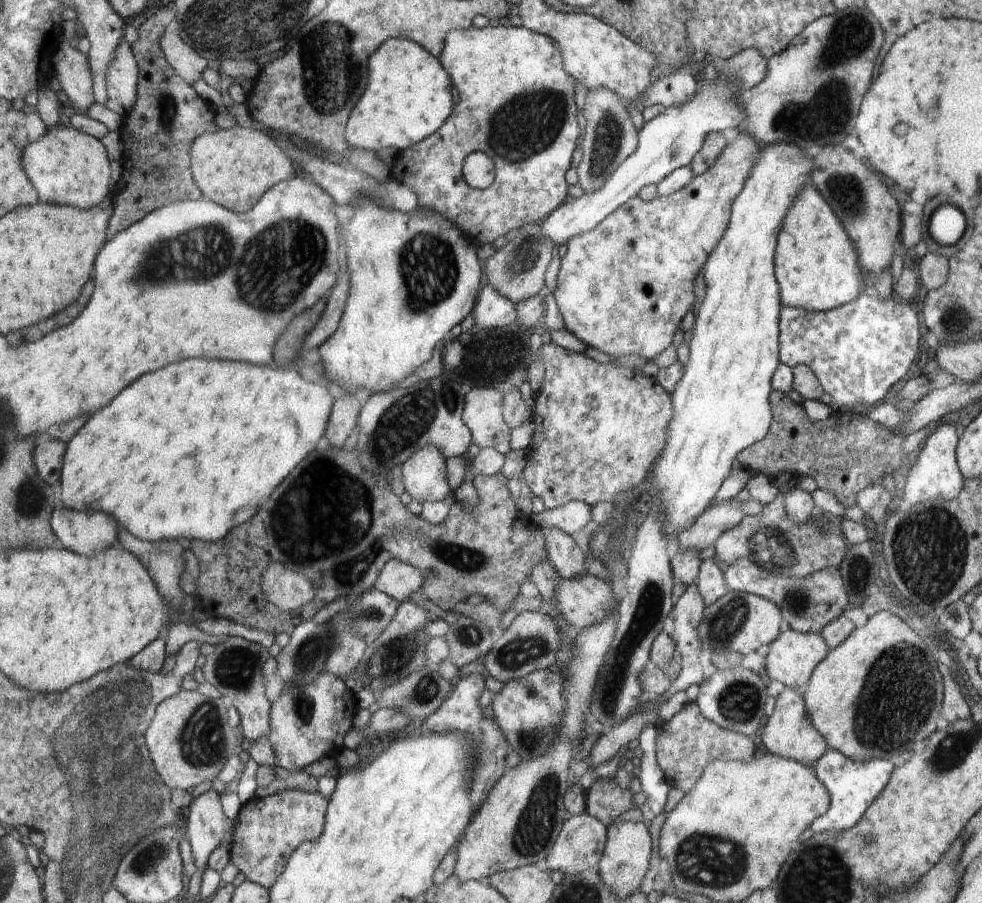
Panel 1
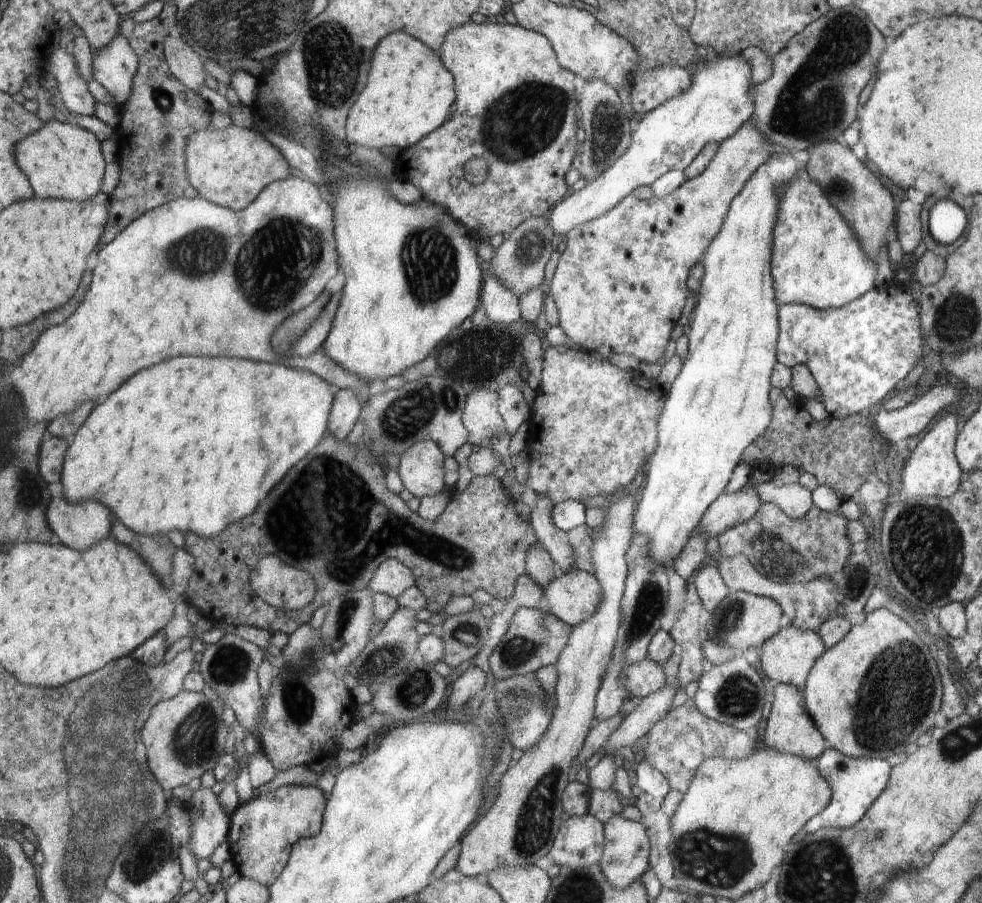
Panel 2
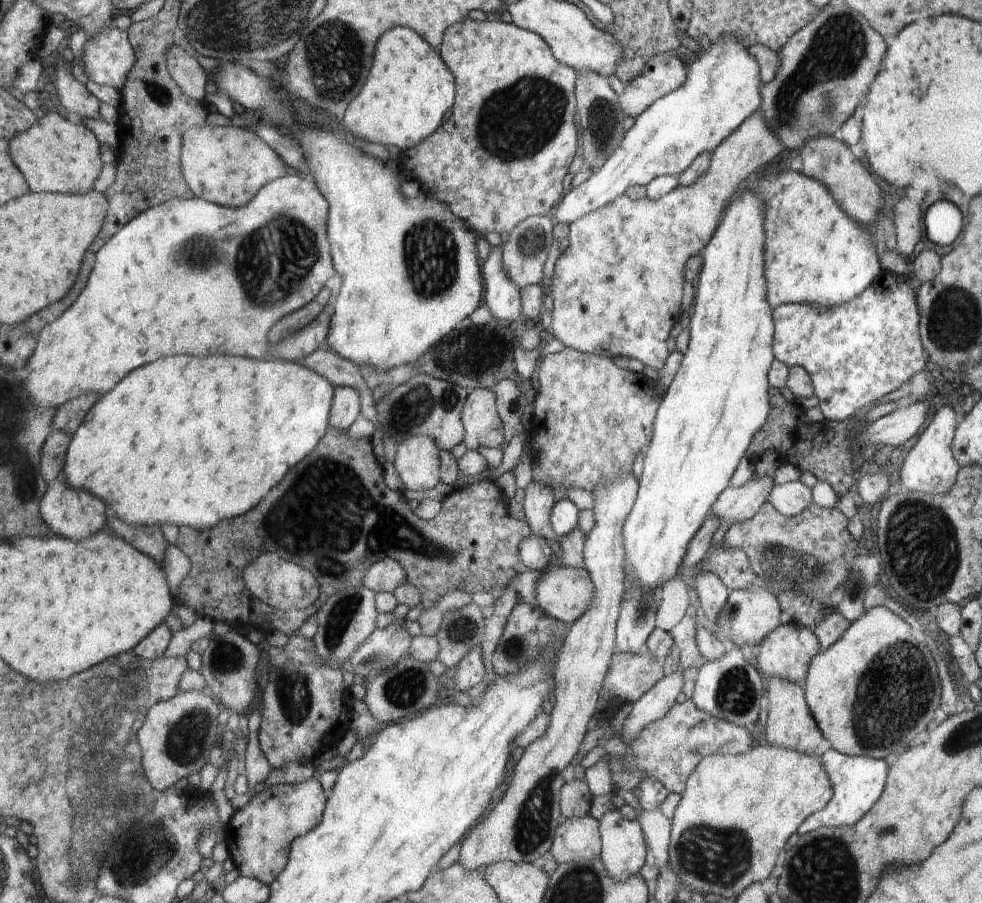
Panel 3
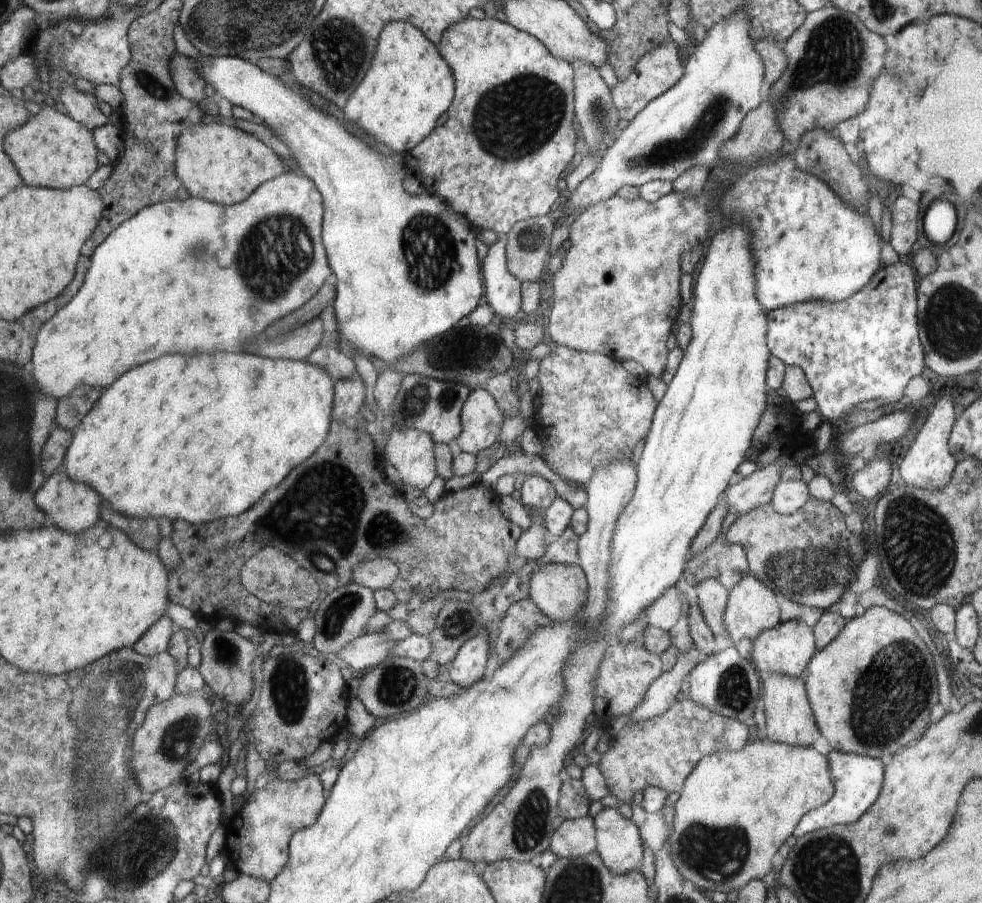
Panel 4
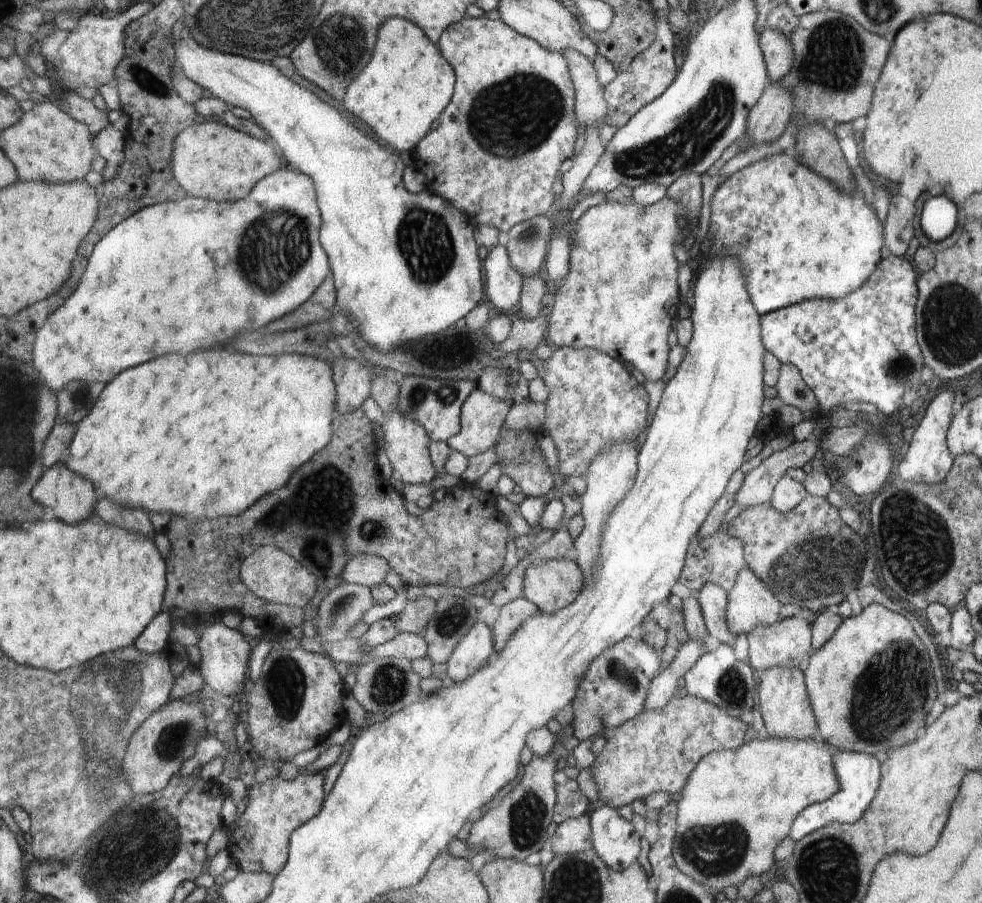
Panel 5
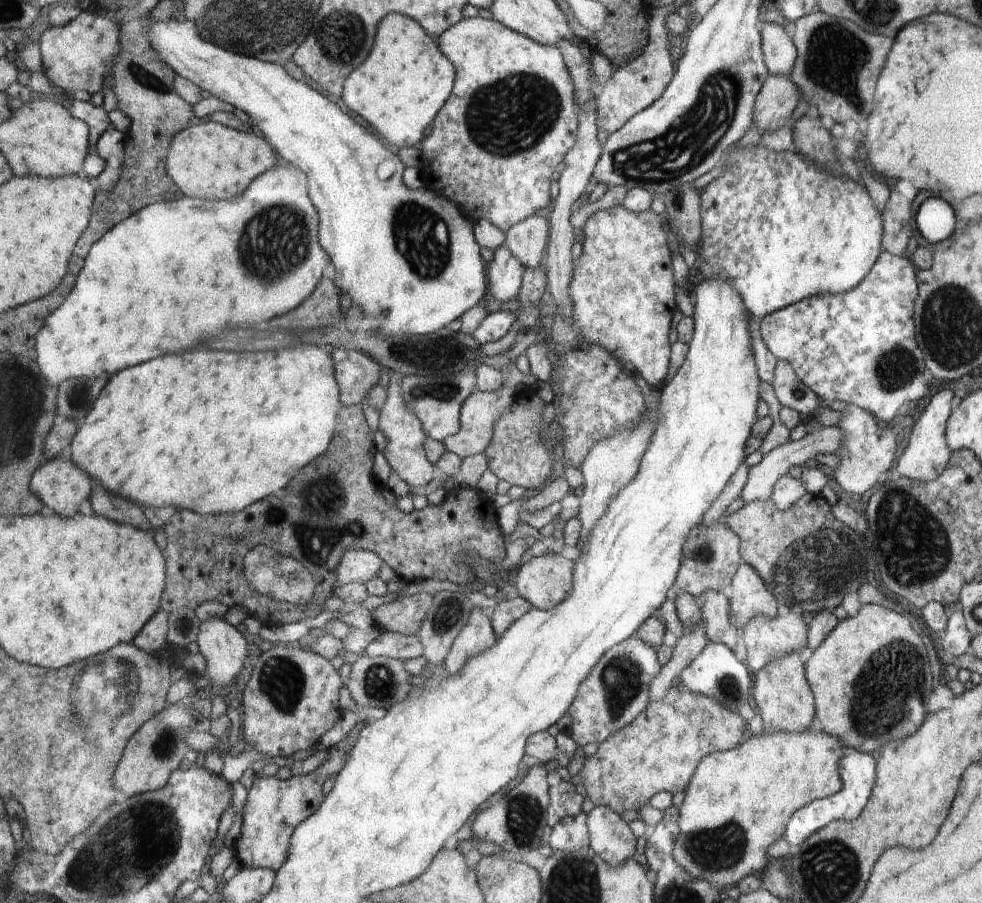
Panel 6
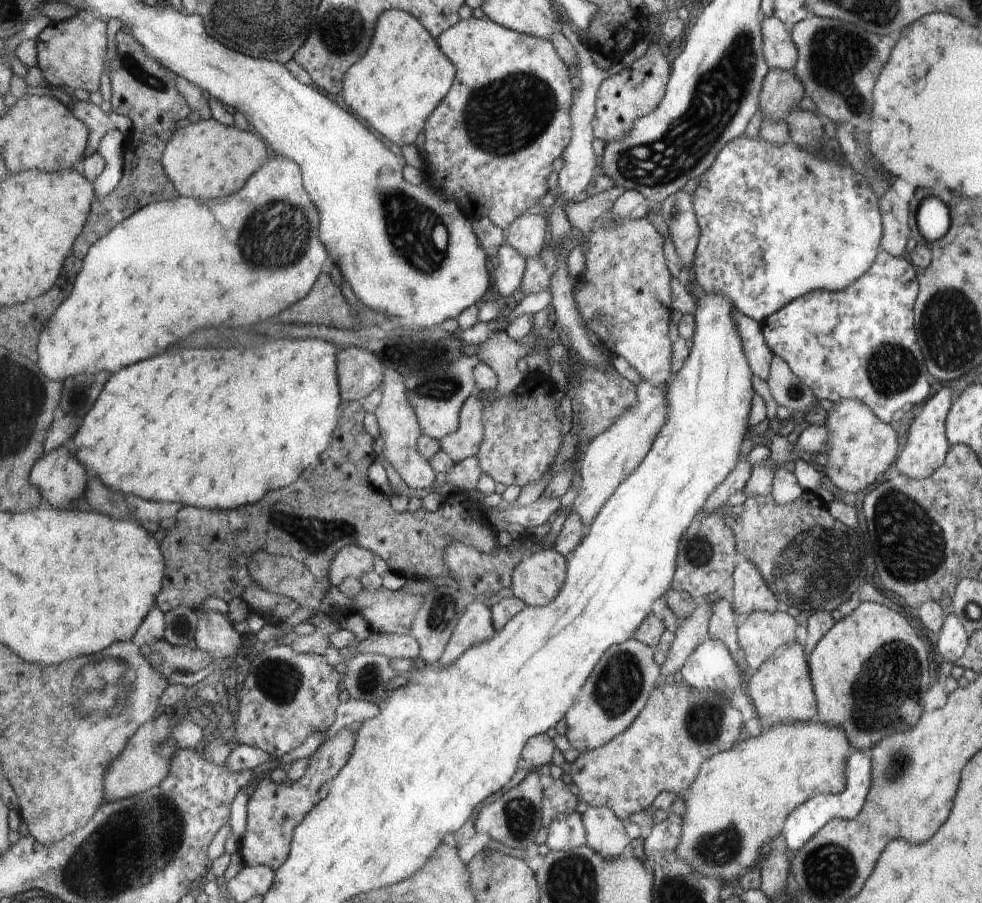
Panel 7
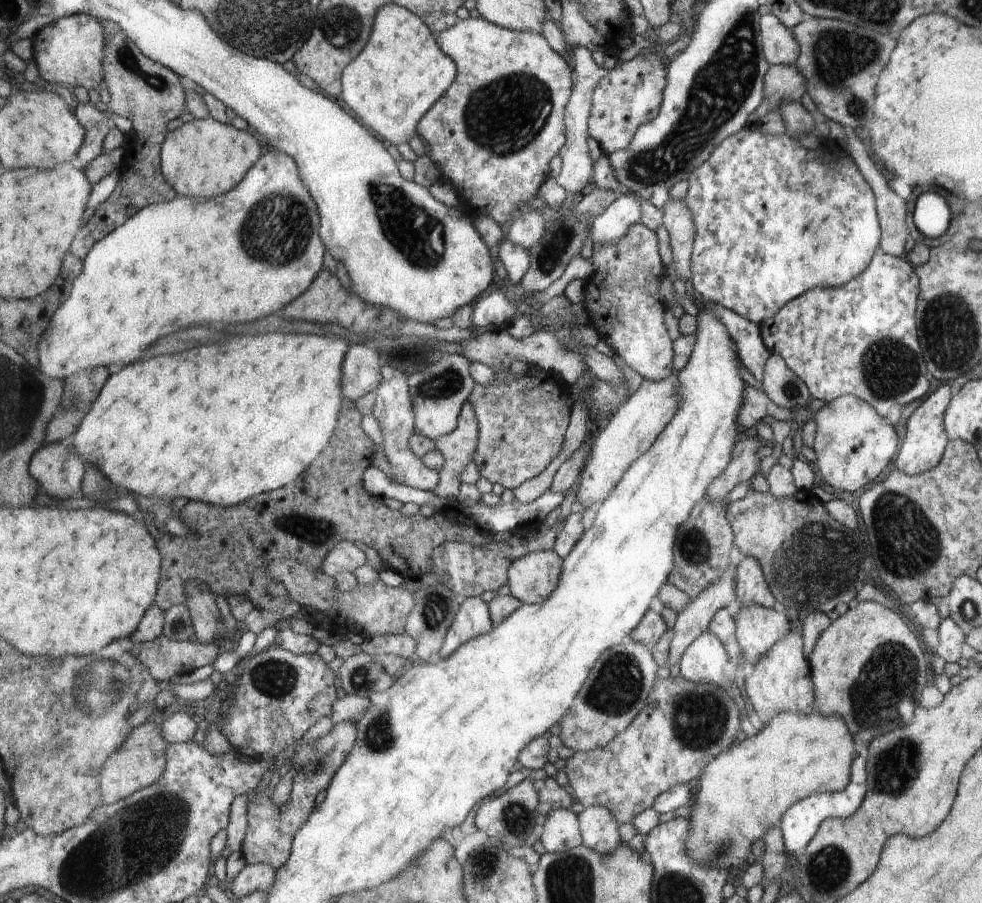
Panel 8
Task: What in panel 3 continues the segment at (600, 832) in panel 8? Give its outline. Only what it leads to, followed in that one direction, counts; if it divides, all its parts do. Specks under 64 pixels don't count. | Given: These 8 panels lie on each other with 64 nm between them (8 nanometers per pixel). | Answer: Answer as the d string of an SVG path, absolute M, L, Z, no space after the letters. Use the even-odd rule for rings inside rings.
M617 810L599 818L602 832L602 860L605 869L618 882L626 882L644 864L646 844L638 821L622 818Z

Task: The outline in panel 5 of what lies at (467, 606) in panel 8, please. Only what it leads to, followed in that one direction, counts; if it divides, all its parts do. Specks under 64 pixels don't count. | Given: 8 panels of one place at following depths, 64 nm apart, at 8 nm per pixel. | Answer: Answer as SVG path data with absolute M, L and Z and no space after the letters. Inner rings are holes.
M477 619L474 628L464 636L447 660L449 682L464 682L476 670L493 658L493 632L486 623Z

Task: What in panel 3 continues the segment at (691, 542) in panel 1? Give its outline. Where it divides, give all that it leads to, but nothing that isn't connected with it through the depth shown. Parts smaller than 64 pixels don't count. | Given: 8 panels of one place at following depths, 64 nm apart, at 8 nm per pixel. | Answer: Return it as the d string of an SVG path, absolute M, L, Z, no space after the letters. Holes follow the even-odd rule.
M764 476L764 478L756 478L756 480L752 478L744 486L739 486L738 488L728 486L713 506L712 516L718 518L718 526L727 525L730 528L737 522L750 520L758 512L759 508L768 501L768 492L774 485L772 477Z

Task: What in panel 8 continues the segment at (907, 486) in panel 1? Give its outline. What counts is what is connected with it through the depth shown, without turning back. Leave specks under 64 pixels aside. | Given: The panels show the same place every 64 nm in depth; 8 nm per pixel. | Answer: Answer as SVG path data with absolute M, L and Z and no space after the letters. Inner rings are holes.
M942 384L935 392L932 392L918 408L910 414L906 422L906 436L902 440L901 452L898 453L895 466L904 474L922 474L936 468L944 458L946 445L949 444L948 432L944 432L942 416L945 416L946 409L949 408L950 388Z

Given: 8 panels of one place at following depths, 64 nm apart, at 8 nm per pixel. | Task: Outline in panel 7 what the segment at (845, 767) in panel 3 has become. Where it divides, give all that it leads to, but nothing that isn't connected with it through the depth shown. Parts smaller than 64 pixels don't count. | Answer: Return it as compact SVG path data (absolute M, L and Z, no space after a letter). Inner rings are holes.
M855 750L850 754L849 765L846 766L848 784L846 788L838 794L818 794L817 797L810 798L804 805L798 806L786 817L785 833L783 834L786 846L790 850L800 850L826 824L833 818L852 820L860 814L860 810L866 802L868 791L870 790L870 780L872 780L872 758L864 755L861 751Z

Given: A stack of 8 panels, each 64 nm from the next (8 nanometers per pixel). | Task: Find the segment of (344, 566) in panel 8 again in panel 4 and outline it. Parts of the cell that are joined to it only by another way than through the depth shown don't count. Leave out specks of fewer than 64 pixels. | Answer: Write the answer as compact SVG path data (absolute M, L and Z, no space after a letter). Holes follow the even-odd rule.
M375 558L358 566L353 581L375 591L390 589L392 582L400 576L401 570L392 560Z

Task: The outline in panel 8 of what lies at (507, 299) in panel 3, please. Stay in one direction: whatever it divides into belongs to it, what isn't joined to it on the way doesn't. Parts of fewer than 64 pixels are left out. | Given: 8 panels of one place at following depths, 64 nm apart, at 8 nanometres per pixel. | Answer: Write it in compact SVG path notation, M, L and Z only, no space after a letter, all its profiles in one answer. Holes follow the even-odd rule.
M506 238L502 239L498 247L500 262L502 262L502 266L504 266L505 269L502 288L513 288L518 282L521 282L522 277L526 274L530 266L529 250L524 250L522 246L518 246L518 244L514 244L514 242L510 242L510 240Z

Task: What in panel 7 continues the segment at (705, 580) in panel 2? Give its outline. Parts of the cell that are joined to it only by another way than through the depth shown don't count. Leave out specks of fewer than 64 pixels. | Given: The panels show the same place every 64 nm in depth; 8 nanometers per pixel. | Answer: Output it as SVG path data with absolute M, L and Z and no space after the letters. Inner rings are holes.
M719 597L712 604L712 620L709 622L709 638L719 640L729 647L730 654L738 658L738 662L744 662L745 653L740 652L741 644L737 638L736 614L731 603L724 597Z

